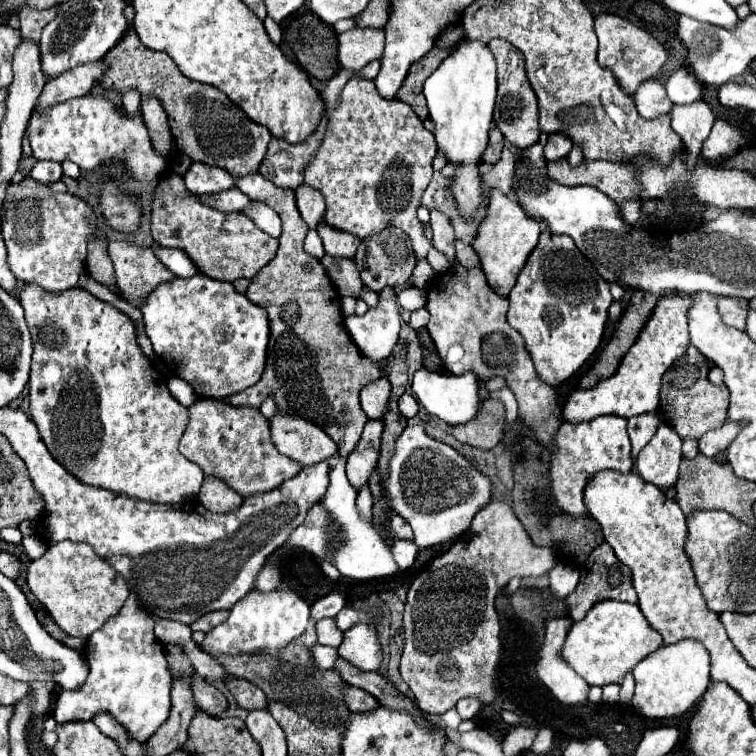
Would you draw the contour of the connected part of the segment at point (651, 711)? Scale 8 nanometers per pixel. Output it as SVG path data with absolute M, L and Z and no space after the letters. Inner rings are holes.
M680 640L678 644L660 646L634 668L636 694L632 706L646 718L672 718L688 712L704 696L710 684L708 662L710 656L706 648L696 640Z

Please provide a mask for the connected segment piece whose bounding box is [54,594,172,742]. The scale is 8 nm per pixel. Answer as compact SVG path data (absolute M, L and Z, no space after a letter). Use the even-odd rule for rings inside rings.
M130 594L124 608L98 628L84 648L90 666L88 680L78 690L60 692L54 718L58 724L90 721L100 710L110 712L132 738L146 742L168 718L172 676L164 658L164 648L154 636L154 618L140 610L136 596Z

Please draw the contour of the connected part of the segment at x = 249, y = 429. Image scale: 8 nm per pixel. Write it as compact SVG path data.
M202 398L190 406L190 422L180 438L180 454L196 462L204 474L222 478L240 496L270 492L280 482L294 478L302 466L286 460L272 442L268 420L256 408L236 408L226 402Z

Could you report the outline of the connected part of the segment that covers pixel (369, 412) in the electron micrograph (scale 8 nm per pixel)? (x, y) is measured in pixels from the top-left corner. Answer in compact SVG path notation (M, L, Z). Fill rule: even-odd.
M380 378L380 380L362 388L360 404L362 404L362 410L366 412L366 416L370 420L382 420L382 416L386 414L390 390L392 388L390 388L390 382L386 378Z

